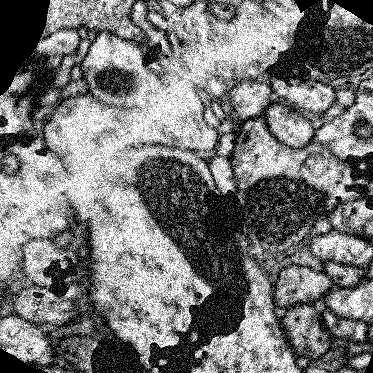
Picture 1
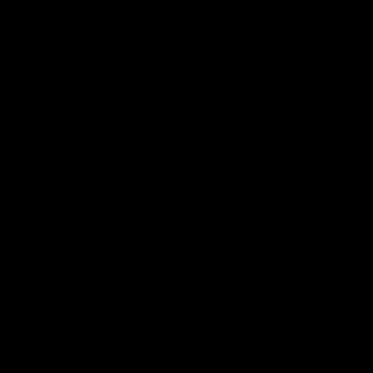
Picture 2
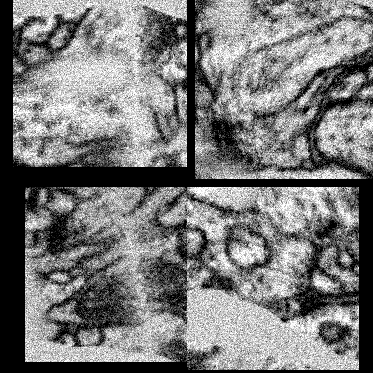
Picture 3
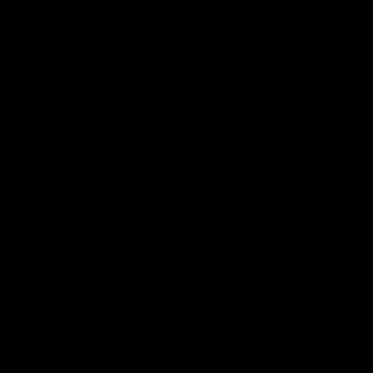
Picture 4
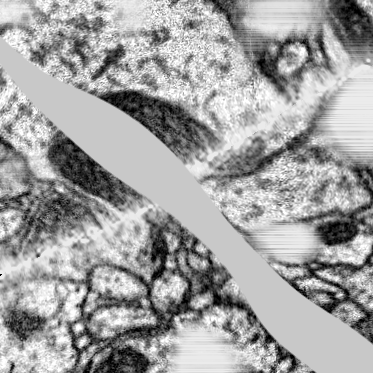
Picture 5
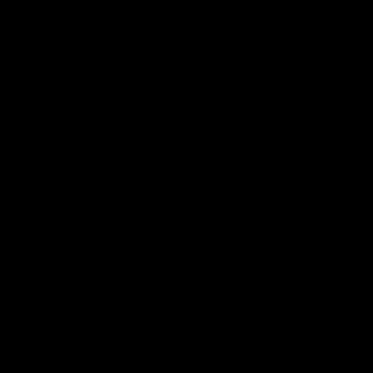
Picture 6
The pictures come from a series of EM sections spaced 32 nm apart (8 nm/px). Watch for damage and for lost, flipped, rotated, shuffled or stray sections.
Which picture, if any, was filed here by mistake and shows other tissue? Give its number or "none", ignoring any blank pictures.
3

